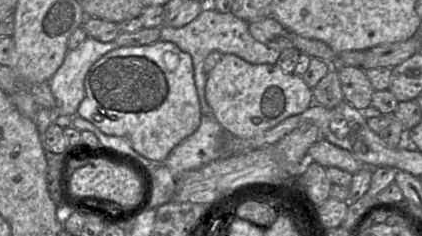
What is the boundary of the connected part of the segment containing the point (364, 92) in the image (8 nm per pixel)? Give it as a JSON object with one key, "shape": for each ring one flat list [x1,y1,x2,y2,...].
{"shape":[[343,66,338,71,344,100,357,110,371,104,374,88,361,67]]}

